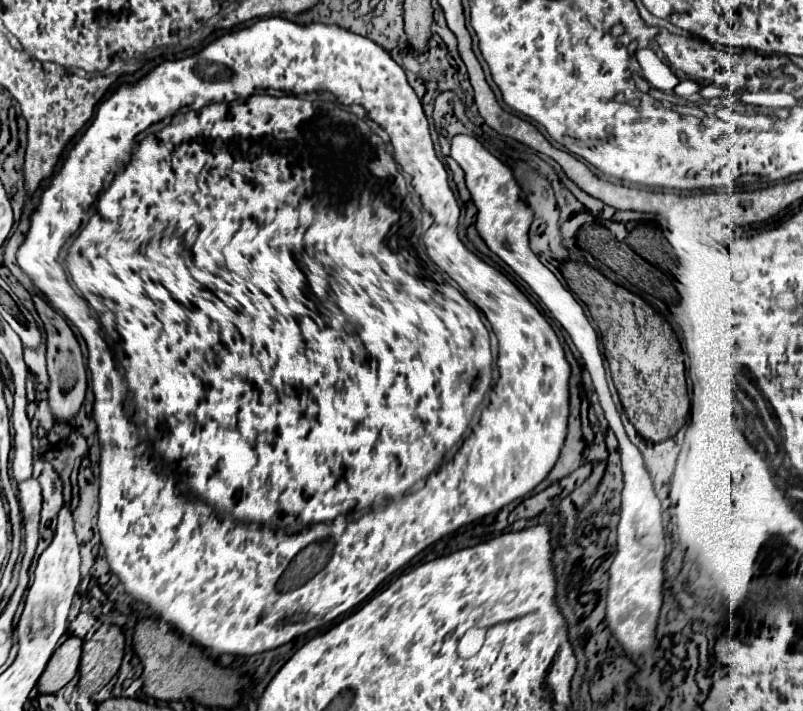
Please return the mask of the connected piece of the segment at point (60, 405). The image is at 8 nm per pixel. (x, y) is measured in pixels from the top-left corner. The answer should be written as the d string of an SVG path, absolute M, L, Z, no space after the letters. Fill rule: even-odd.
M34 298L34 306L44 322L46 328L46 344L48 344L48 374L50 374L50 386L48 386L48 406L54 414L56 420L72 420L84 402L84 392L86 392L86 368L84 368L84 358L80 352L80 344L66 324L66 320L56 314L44 300Z

